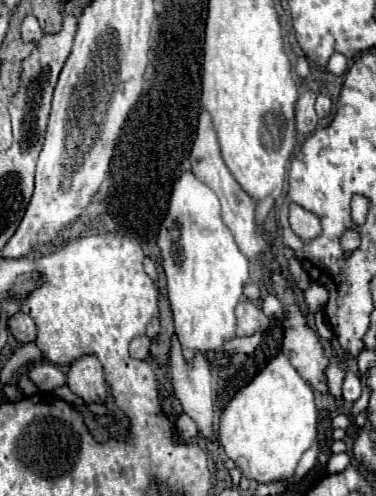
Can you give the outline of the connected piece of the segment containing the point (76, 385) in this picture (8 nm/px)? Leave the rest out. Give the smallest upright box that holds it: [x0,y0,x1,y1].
[67,355,107,403]

